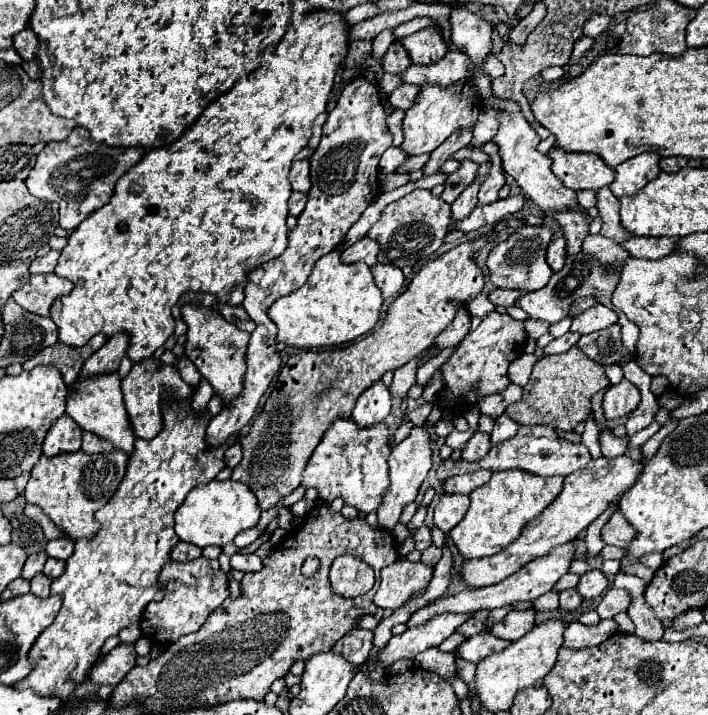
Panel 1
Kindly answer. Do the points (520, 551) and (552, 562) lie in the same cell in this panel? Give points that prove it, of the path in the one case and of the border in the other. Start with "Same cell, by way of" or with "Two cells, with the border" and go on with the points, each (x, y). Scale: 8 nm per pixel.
Two cells, with the border (480, 588), (502, 582), (502, 580), (509, 578), (526, 564), (532, 562), (532, 560), (548, 554), (554, 546), (577, 540)

